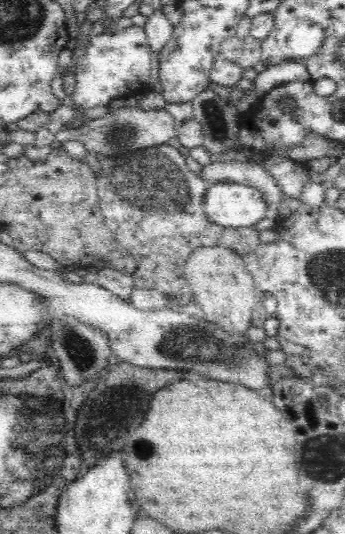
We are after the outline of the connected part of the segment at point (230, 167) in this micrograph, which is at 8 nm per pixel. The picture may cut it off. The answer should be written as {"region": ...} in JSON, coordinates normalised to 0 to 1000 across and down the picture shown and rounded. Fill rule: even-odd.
{"region":[[[617,300],[612,309],[588,315],[580,328],[606,337],[606,345],[632,339],[704,343],[762,360],[762,371],[774,378],[771,408],[783,412],[800,412],[803,391],[814,388],[814,380],[829,369],[814,350],[806,350],[809,341],[762,311],[716,303]]]}

